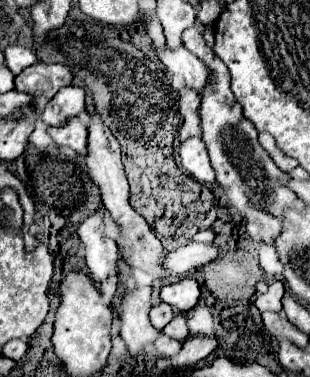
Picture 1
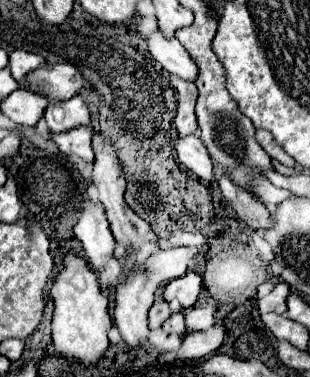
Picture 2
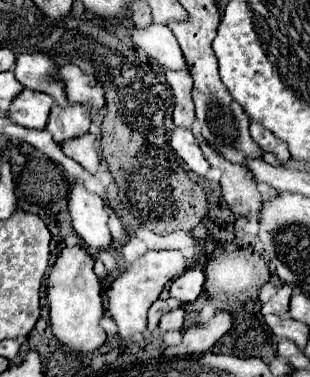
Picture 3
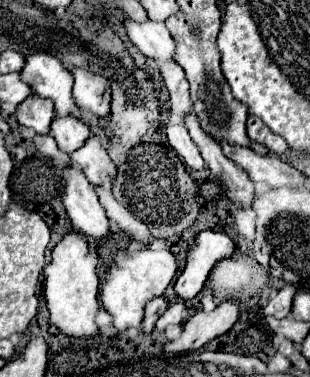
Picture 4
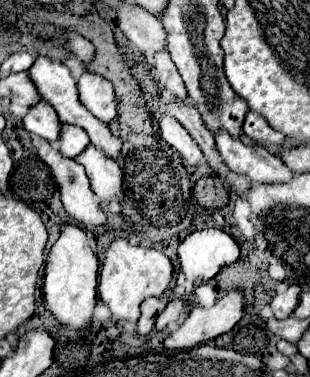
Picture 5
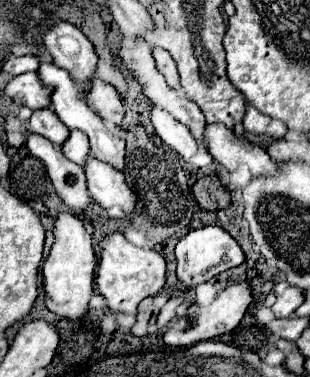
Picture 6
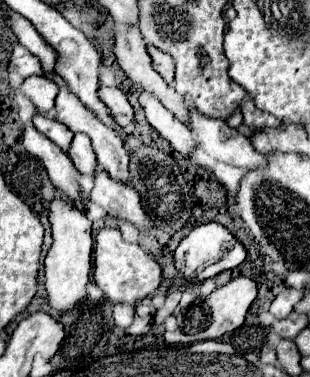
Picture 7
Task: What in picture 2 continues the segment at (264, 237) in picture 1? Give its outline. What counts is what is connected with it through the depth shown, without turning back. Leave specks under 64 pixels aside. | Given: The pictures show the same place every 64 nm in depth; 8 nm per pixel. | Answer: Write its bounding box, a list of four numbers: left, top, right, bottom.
[232,188,272,230]

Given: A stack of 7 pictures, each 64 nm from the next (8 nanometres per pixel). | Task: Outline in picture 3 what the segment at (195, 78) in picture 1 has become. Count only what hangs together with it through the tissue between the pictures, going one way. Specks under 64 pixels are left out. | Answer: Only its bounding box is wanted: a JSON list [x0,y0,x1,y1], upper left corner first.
[132,24,188,70]

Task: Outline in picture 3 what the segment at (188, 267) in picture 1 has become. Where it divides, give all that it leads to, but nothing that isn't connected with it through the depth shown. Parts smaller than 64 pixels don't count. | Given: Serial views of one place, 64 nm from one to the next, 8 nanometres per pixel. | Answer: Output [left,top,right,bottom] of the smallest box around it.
[106,250,184,338]

